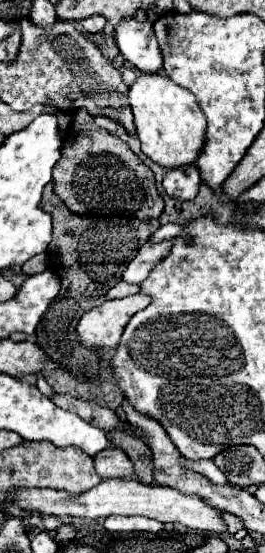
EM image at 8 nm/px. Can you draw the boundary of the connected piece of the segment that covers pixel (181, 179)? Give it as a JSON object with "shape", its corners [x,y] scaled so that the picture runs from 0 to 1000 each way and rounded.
{"shape":[[[736,300],[713,304],[653,304],[623,311],[615,322],[615,340],[638,354],[668,362],[721,362],[743,351],[751,336],[751,307]]]}

